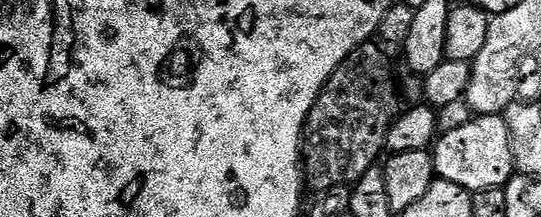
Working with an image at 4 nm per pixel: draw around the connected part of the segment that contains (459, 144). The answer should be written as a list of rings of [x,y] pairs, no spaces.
[[[476,115],[458,130],[442,133],[433,145],[435,175],[438,179],[457,182],[471,193],[484,192],[490,188],[503,188],[509,178],[516,175],[511,131],[502,115]]]

